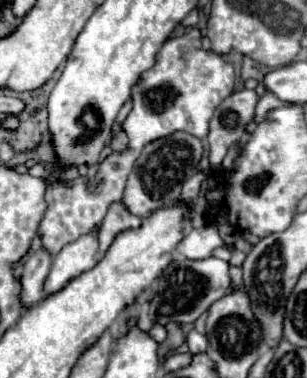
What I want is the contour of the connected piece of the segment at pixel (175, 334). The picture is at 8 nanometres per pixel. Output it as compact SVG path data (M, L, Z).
M166 324L166 332L168 332L166 340L158 348L158 356L160 358L164 358L170 350L176 350L184 342L184 334L182 334L182 330L180 330L178 324Z

